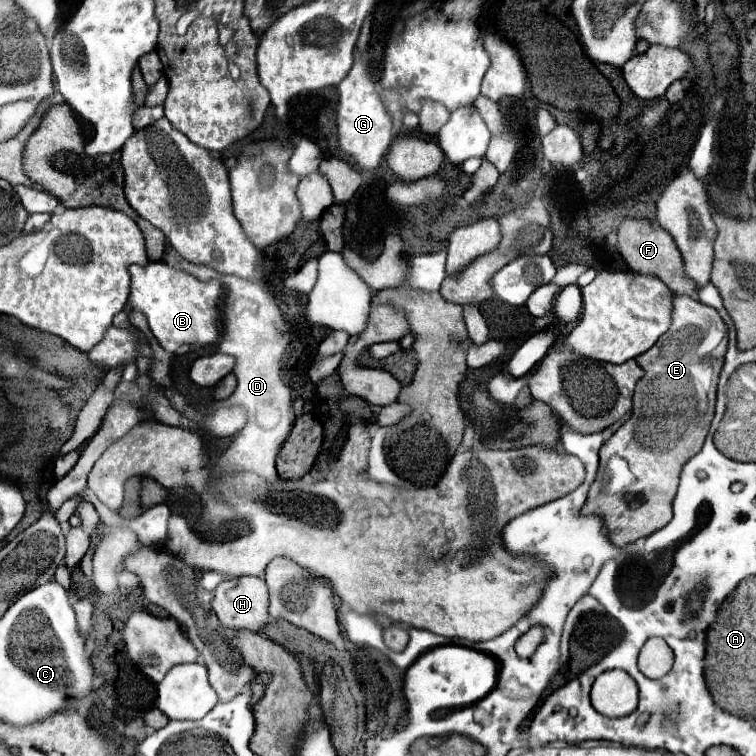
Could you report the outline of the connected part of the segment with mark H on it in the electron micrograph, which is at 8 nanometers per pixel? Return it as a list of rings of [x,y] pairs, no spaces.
[[[235,577],[215,589],[213,609],[229,629],[261,631],[267,621],[269,593],[261,577]]]

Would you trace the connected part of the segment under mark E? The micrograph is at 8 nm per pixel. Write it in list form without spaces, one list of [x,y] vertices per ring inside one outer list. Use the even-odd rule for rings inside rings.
[[[677,295],[673,299],[673,323],[669,331],[661,335],[661,339],[649,351],[637,357],[637,363],[643,367],[645,377],[635,387],[631,419],[623,423],[619,431],[613,433],[613,437],[601,447],[601,467],[597,473],[597,483],[591,489],[591,495],[595,495],[583,509],[585,513],[603,517],[607,537],[613,545],[625,547],[629,543],[635,543],[639,537],[649,537],[671,521],[671,503],[677,493],[683,463],[701,451],[715,415],[715,407],[707,405],[713,405],[711,391],[717,389],[725,351],[727,325],[721,315],[701,301]],[[677,331],[679,339],[683,339],[679,341],[679,347]],[[615,453],[629,461],[629,469],[637,477],[637,483],[633,491],[629,489],[619,495],[607,495],[607,463]]]

